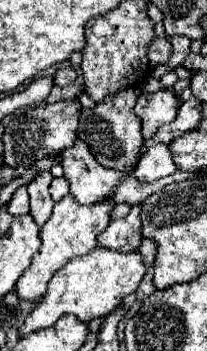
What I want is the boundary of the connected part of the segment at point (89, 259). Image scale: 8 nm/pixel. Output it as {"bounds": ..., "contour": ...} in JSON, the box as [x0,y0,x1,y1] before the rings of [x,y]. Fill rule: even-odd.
{"bounds":[21,245,145,335],"contour":[[[97,245],[91,253],[77,257],[75,261],[69,261],[63,269],[59,269],[53,275],[47,293],[35,305],[33,313],[25,319],[21,327],[21,335],[27,335],[43,327],[51,327],[63,313],[77,315],[81,321],[91,321],[95,317],[107,315],[119,305],[119,301],[125,295],[137,291],[143,275],[145,275],[145,261],[139,249],[129,253],[119,253],[109,247]]]}

